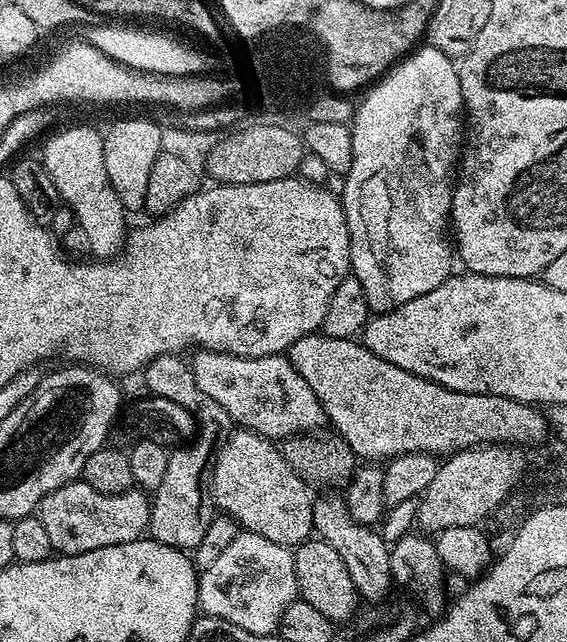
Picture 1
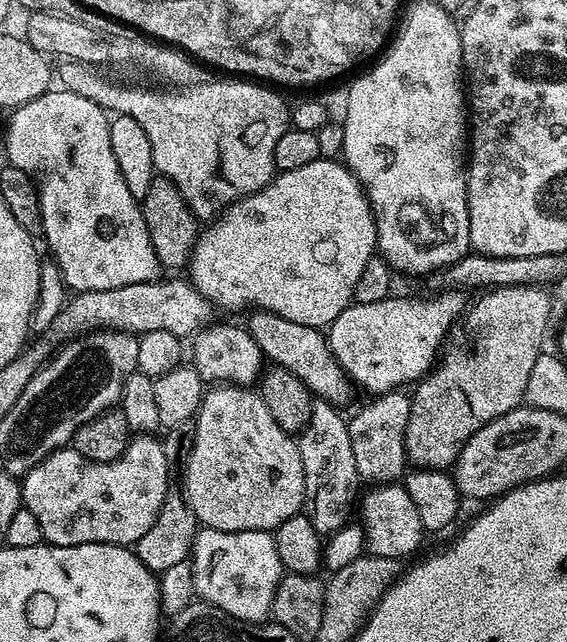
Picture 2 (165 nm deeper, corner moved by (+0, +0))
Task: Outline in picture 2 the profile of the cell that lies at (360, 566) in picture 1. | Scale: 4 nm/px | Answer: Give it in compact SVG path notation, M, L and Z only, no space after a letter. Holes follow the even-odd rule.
M313 399L310 422L298 436L304 471L306 514L314 530L324 538L336 533L353 519L354 505L362 488L358 466L354 466L348 420L340 417L340 412L341 409L337 405L330 404L327 400Z

